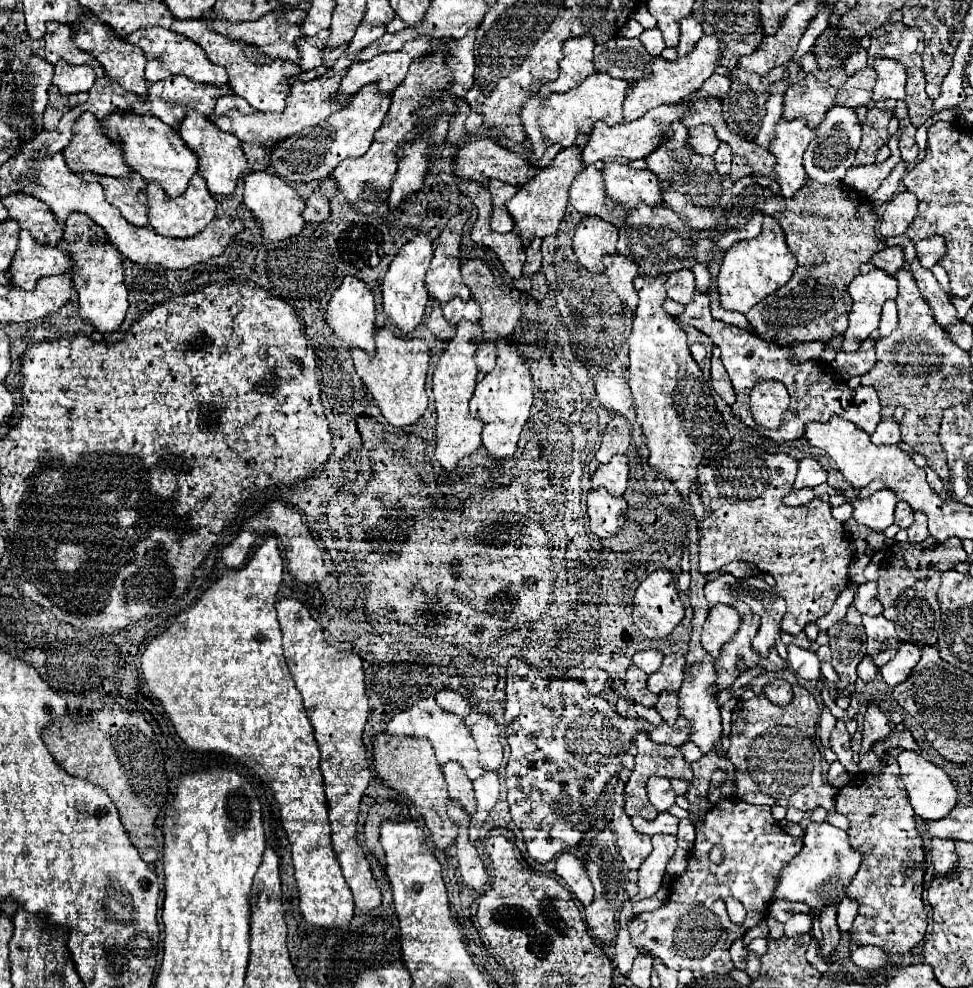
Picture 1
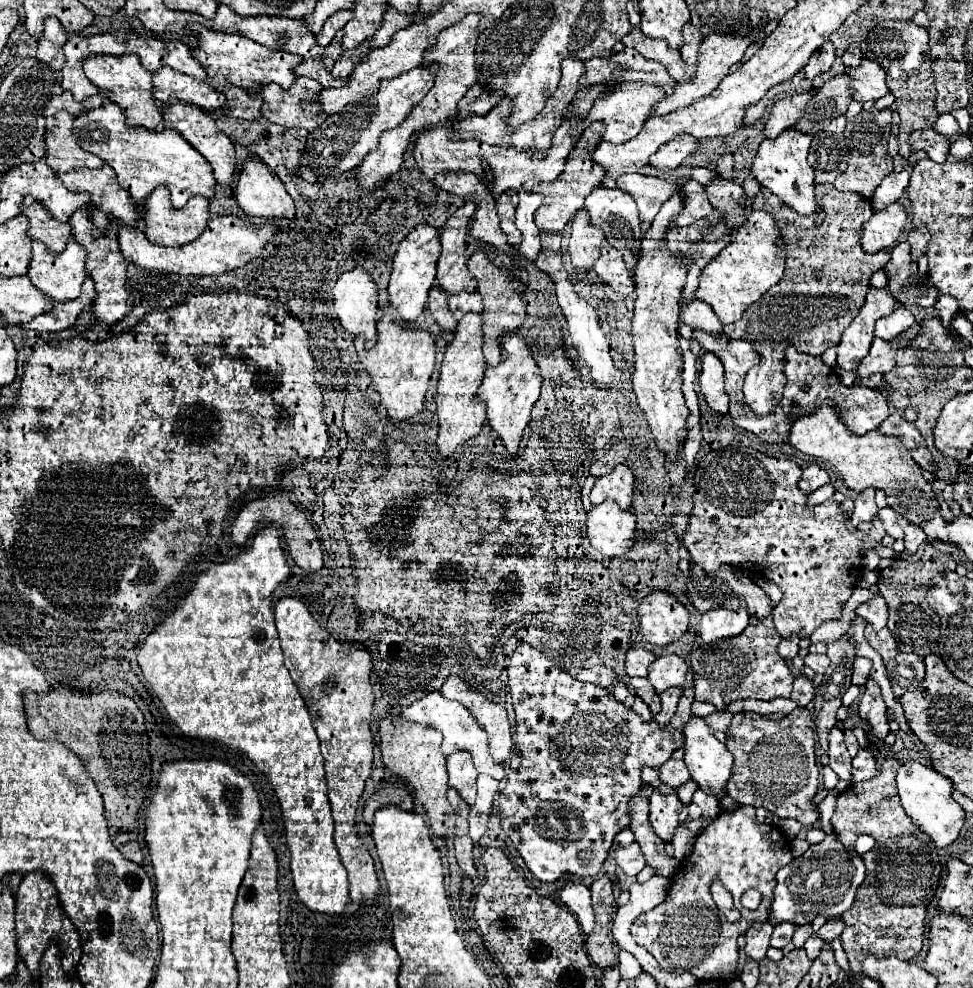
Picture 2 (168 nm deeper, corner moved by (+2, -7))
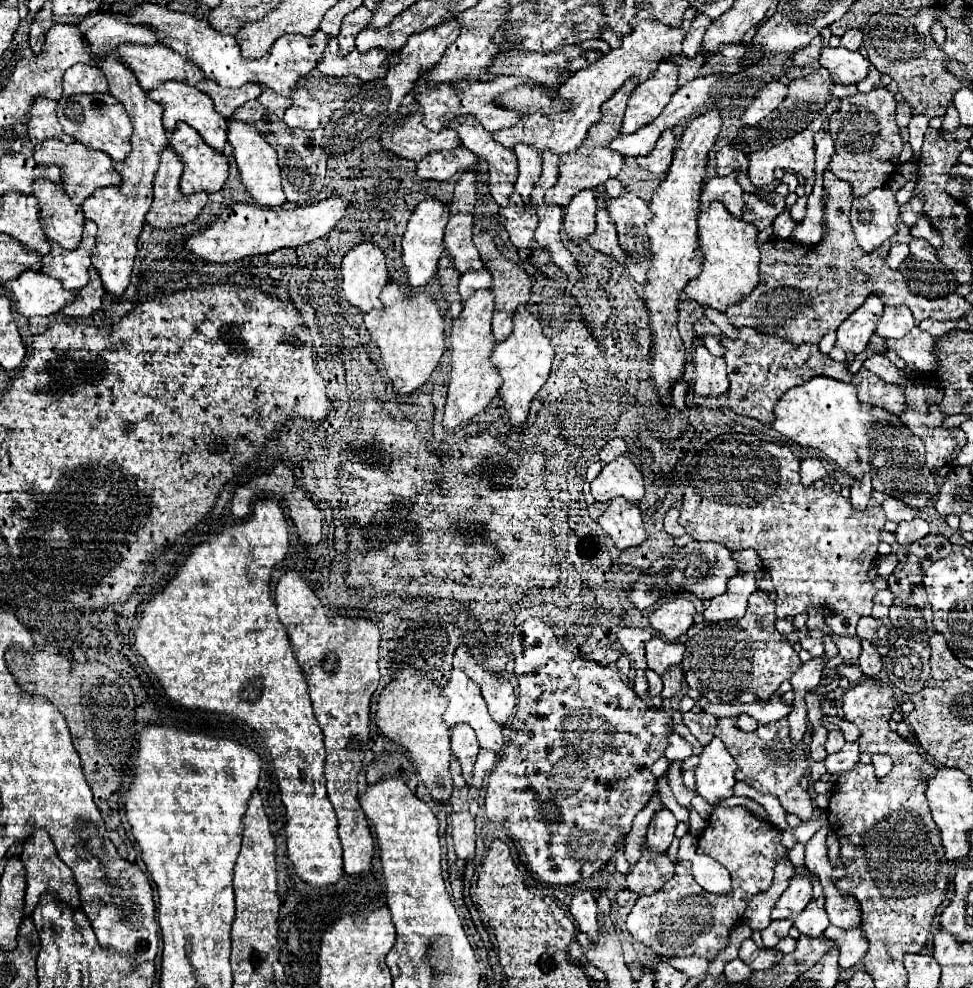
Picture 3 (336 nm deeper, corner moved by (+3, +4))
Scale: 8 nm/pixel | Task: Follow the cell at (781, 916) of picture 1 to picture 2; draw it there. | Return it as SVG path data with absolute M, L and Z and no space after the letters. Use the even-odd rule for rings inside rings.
M785 922L785 924L781 924L781 926L775 926L769 946L771 946L771 948L779 948L779 950L783 950L783 948L791 942L793 932L795 932L795 926L789 924L789 922Z

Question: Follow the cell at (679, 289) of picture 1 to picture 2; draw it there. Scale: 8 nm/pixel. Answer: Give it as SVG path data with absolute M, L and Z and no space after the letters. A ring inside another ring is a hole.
M695 300L689 306L681 306L681 320L695 330L703 330L709 334L723 334L723 324L713 314L713 310L709 310L709 306L705 306L703 302Z

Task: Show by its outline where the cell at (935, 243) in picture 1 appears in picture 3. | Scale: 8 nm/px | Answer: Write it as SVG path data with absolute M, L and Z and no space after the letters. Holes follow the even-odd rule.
M912 201L900 207L900 217L902 217L902 221L904 221L908 227L916 225L916 221L922 217L922 213L924 213L924 209L922 209L922 207L914 207Z

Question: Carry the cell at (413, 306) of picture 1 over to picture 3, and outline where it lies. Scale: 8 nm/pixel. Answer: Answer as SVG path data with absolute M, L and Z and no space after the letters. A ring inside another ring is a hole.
M426 199L412 211L412 217L402 237L402 263L404 263L404 275L408 279L410 289L418 289L420 285L426 285L434 277L438 259L444 251L442 235L444 235L446 223L448 223L448 207L438 199Z

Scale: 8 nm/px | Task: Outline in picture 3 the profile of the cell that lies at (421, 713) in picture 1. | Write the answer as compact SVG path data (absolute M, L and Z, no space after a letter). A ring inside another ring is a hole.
M452 669L448 683L442 687L442 695L448 699L448 709L444 713L448 729L460 723L468 723L476 731L482 749L502 753L502 727L488 715L478 685L472 679L468 679L464 671Z

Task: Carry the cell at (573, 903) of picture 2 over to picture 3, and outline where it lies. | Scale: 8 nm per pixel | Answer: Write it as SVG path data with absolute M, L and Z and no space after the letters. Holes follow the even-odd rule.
M578 889L570 901L570 913L574 915L574 921L582 933L588 933L590 939L596 939L598 935L598 909L594 901L594 893L590 889Z

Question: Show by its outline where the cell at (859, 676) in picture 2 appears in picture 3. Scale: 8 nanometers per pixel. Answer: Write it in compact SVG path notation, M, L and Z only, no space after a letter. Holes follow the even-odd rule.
M834 635L832 637L832 641L836 643L836 647L838 647L838 655L844 659L844 661L848 661L848 663L856 663L858 661L858 657L860 657L860 641L858 639L854 639L854 637L840 637L840 635Z

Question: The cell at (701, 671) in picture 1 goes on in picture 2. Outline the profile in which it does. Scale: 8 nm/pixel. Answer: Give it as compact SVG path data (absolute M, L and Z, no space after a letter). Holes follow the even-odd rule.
M691 716L691 720L683 728L683 734L685 734L685 764L691 772L691 778L699 784L703 792L723 796L727 792L727 782L733 772L733 756L729 754L725 744L721 744L711 734L711 728L699 716Z

